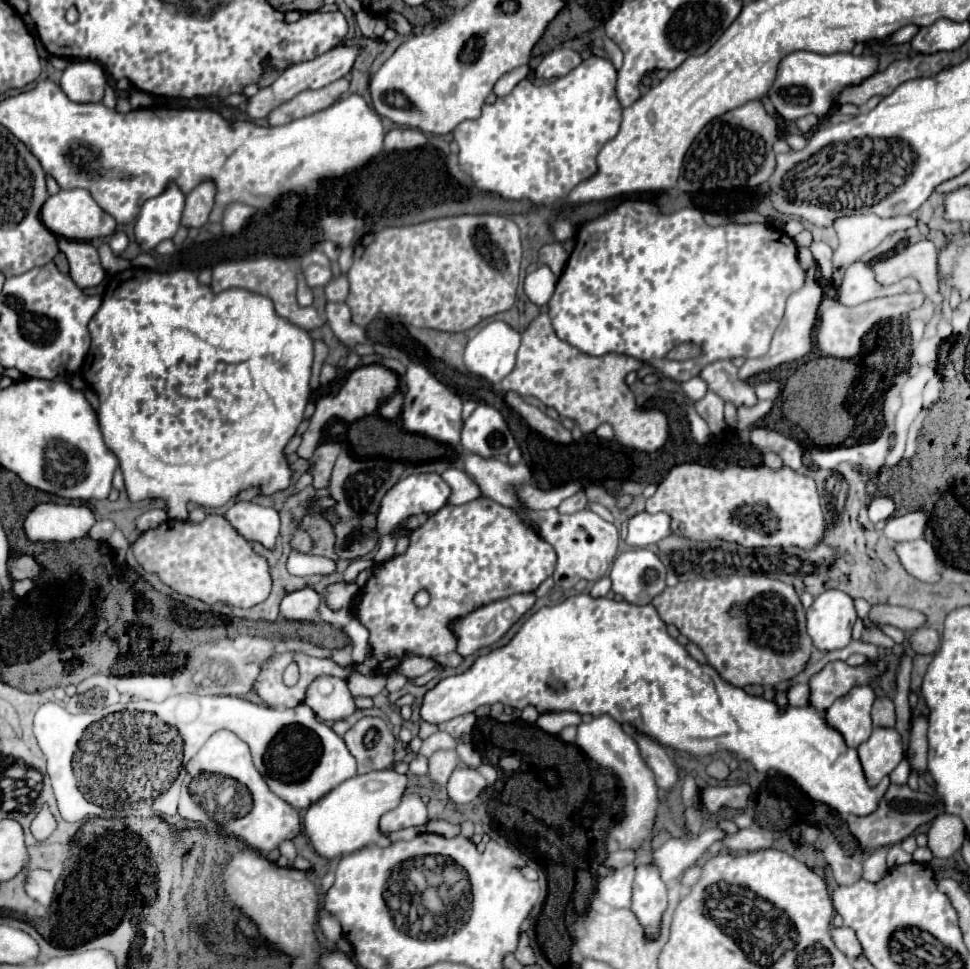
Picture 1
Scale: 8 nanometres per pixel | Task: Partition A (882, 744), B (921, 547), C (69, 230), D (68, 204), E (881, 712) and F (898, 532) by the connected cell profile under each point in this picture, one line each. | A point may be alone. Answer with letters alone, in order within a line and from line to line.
A
B
C D
E
F

